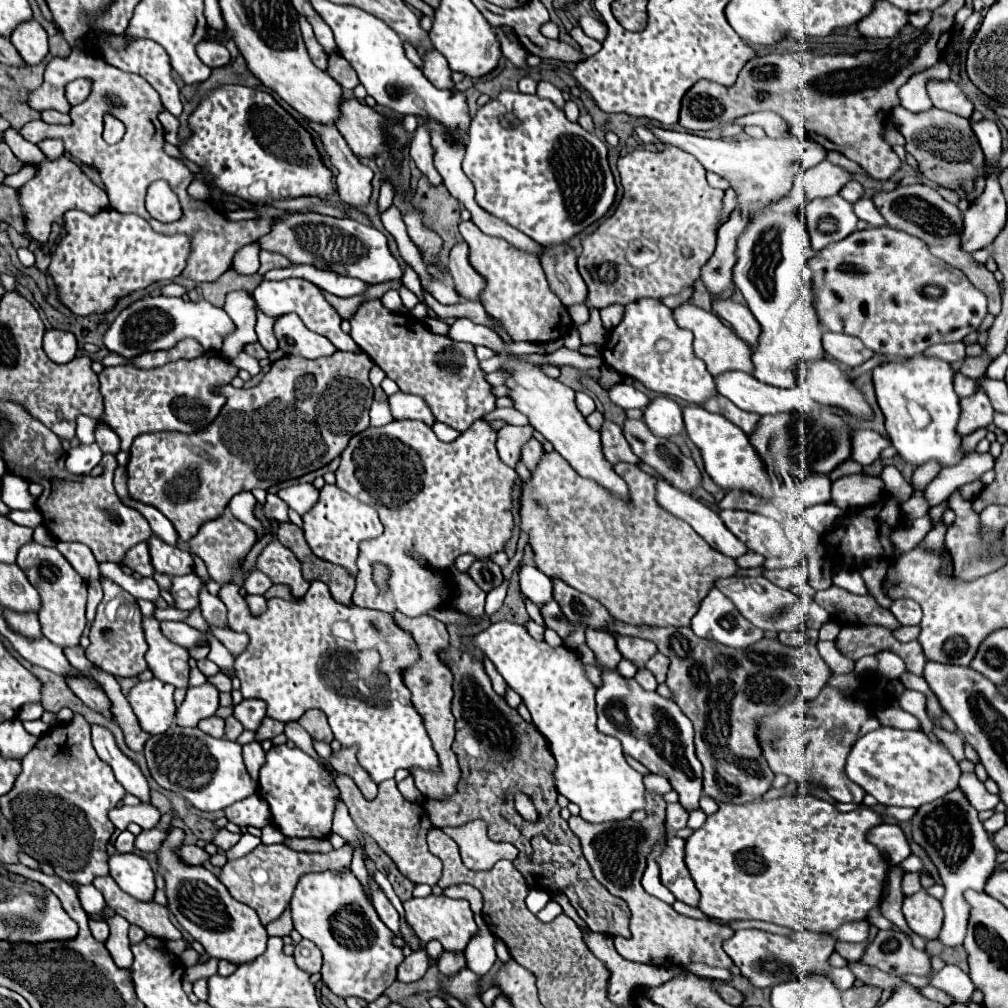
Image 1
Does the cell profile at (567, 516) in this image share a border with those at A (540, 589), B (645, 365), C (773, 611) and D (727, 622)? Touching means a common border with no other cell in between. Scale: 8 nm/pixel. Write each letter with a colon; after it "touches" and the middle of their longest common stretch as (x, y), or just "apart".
A: touches (542, 572)
B: apart
C: touches (721, 578)
D: touches (700, 605)

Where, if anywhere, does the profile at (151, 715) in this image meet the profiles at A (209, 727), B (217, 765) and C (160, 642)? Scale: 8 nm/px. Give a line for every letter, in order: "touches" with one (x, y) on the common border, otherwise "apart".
A: apart
B: touches (162, 732)
C: touches (165, 682)

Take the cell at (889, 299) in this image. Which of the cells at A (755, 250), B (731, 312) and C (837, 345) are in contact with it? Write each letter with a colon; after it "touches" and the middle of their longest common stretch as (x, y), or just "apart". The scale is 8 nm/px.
A: touches (811, 292)
B: apart
C: touches (852, 336)

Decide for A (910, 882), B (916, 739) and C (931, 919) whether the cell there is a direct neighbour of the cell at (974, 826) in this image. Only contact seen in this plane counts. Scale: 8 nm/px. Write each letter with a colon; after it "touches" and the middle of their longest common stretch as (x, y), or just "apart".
A: apart
B: touches (936, 799)
C: touches (943, 918)

